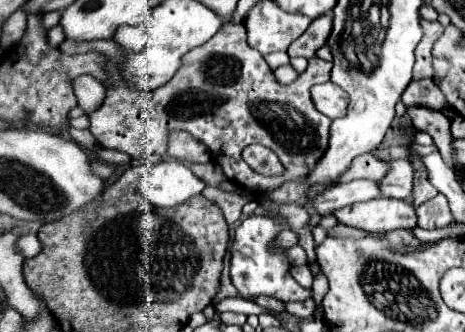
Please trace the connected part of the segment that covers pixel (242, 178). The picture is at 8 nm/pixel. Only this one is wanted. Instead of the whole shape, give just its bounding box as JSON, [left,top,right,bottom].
[89,23,331,191]

